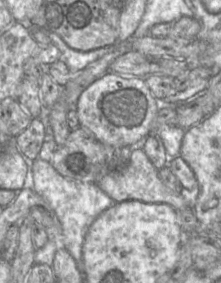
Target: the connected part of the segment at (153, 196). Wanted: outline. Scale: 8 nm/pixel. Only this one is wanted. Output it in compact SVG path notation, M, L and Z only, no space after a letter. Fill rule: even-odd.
M136 146L132 149L126 165L104 176L97 185L115 203L138 200L145 203L166 203L174 209L190 207L190 202L185 197L170 191L162 183L158 169L149 160L141 146Z

